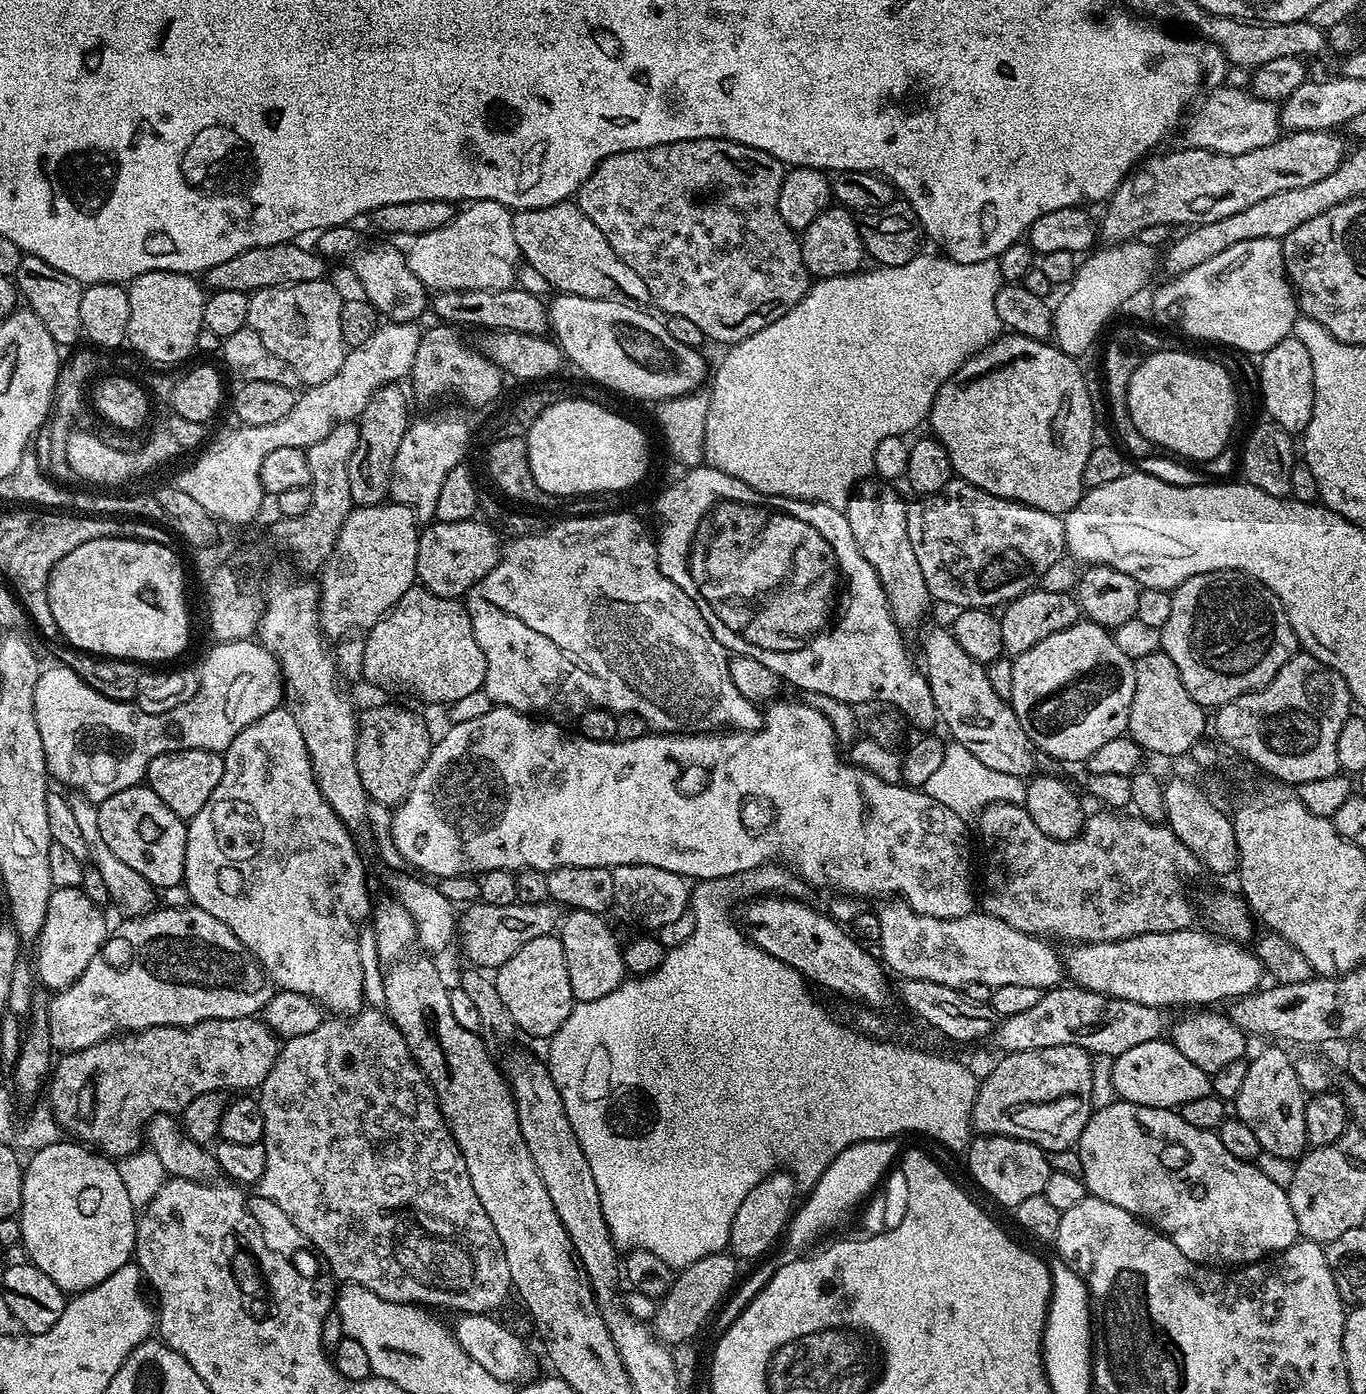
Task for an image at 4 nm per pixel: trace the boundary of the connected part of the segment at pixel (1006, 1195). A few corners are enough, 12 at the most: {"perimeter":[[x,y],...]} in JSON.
{"perimeter":[[977,1135],[966,1155],[977,1186],[1008,1210],[1044,1191],[1044,1149]]}

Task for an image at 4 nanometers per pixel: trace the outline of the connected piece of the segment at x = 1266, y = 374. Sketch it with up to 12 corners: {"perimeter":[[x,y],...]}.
{"perimeter":[[1288,336],[1259,357],[1267,419],[1302,434],[1314,362]]}

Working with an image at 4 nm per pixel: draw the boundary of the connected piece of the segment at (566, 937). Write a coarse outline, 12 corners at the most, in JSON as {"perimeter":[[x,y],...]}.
{"perimeter":[[599,912],[558,928],[577,1004],[626,979],[624,949]]}

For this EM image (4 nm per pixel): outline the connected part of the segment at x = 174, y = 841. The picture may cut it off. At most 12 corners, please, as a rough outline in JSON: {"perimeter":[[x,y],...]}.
{"perimeter":[[154,790],[99,801],[102,838],[159,890],[181,883],[188,826]]}

